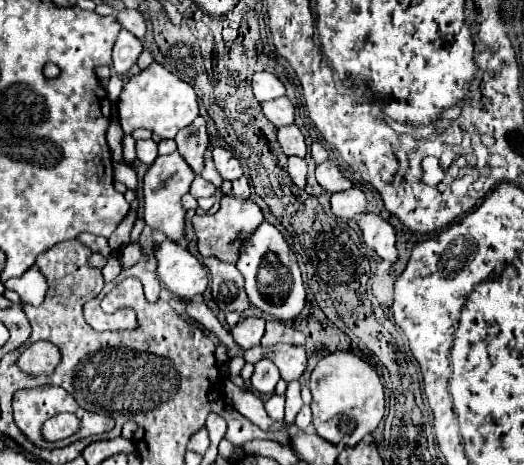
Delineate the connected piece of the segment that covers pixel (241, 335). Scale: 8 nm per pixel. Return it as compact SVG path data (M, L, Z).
M242 317L232 329L230 329L236 345L244 351L258 347L260 339L264 335L264 319L262 317Z

